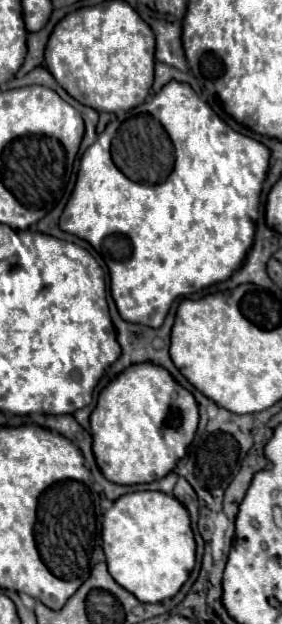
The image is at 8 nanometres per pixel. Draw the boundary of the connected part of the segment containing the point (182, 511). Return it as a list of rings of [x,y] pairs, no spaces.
[[[134,491],[116,499],[102,517],[102,541],[110,575],[142,603],[174,597],[196,563],[190,515],[176,497],[162,491]]]

